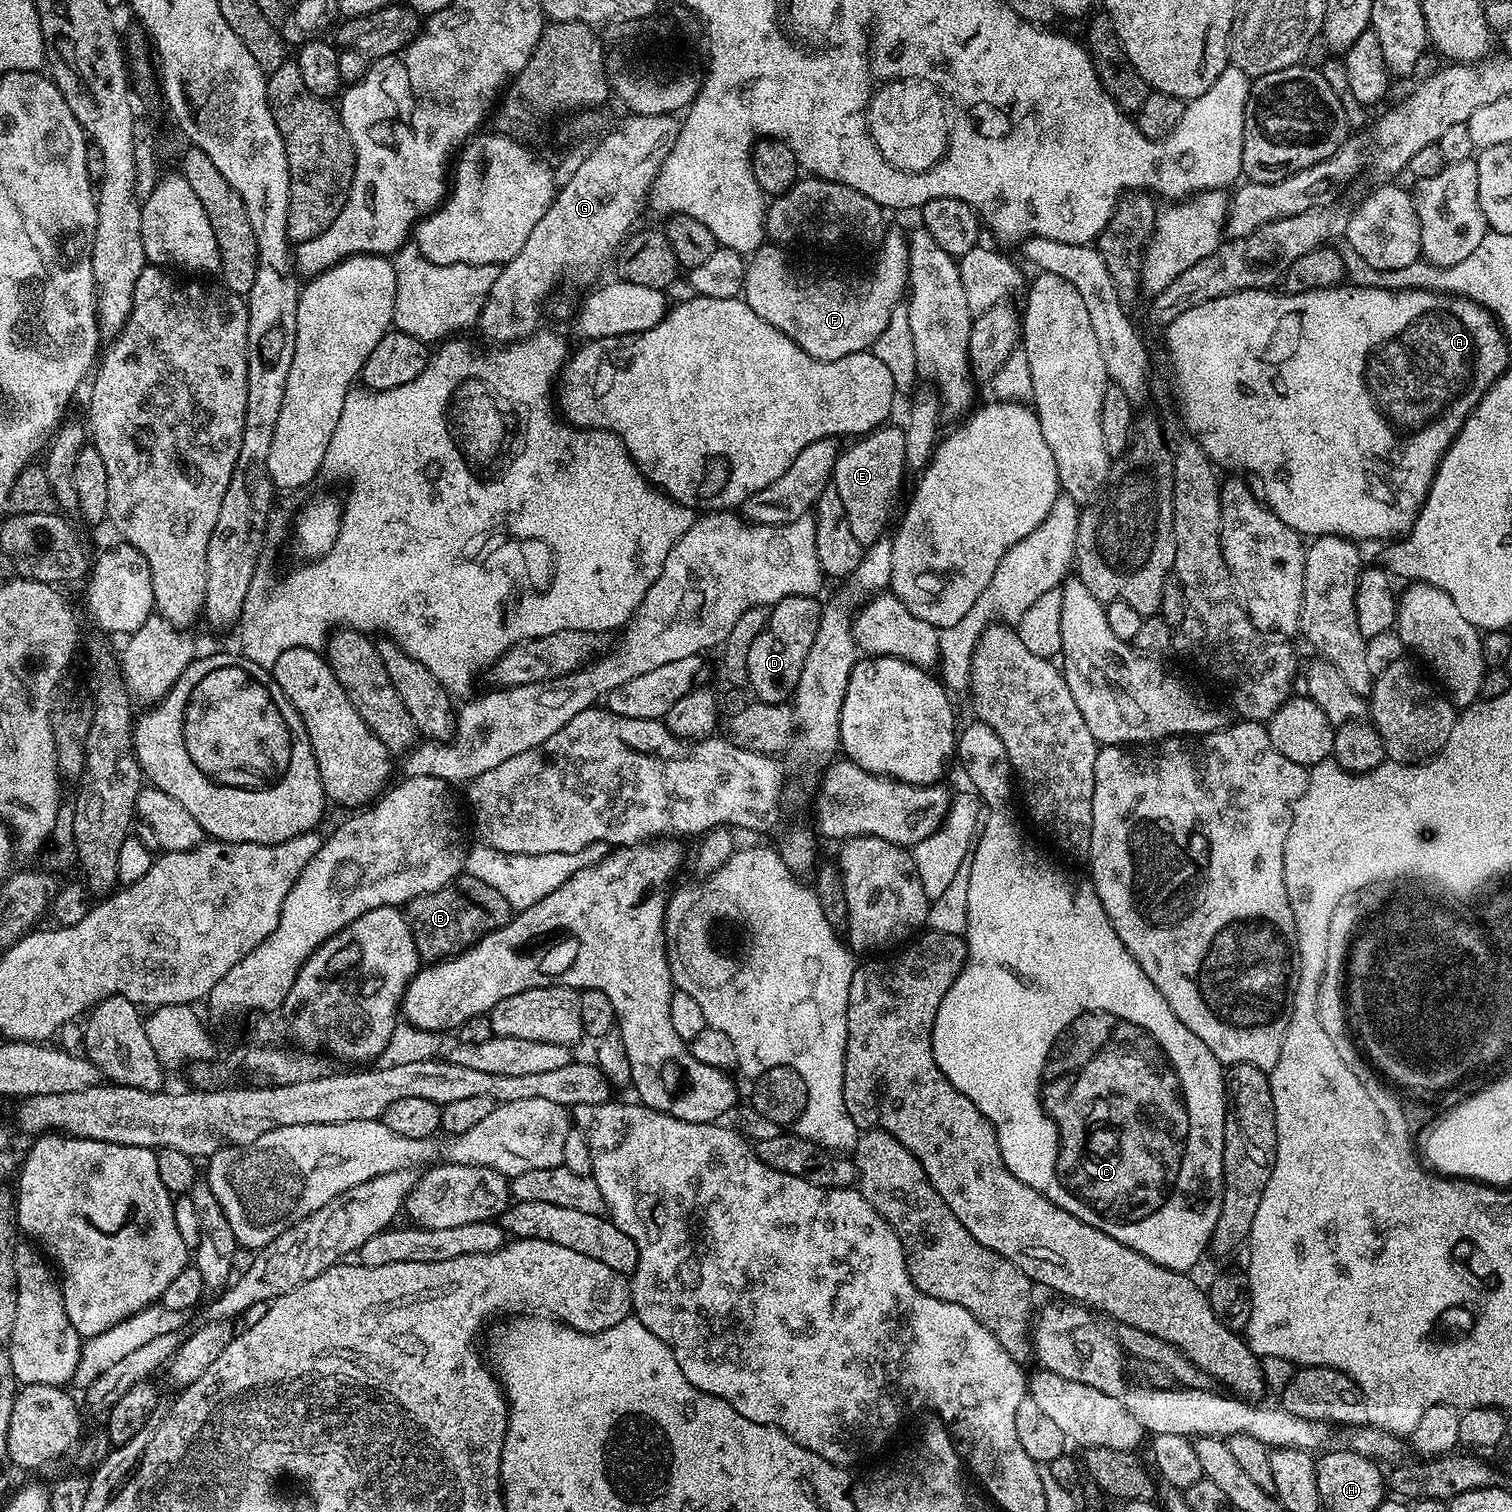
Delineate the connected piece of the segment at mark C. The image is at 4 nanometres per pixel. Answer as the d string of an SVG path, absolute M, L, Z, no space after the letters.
M979 718L973 719L973 724L968 724L965 728L963 725L959 729L954 756L957 761L960 759L961 770L973 784L969 785L990 809L990 818L979 829L971 849L973 865L970 866L970 886L967 891L968 961L964 963L954 986L946 990L946 998L942 998L938 1006L932 1031L934 1062L938 1062L942 1074L946 1074L954 1090L966 1094L966 1098L970 1098L970 1102L974 1102L974 1106L978 1106L980 1113L992 1123L998 1138L1000 1156L1021 1182L1041 1192L1062 1210L1074 1214L1074 1218L1110 1234L1110 1238L1150 1258L1150 1262L1158 1262L1158 1266L1166 1266L1175 1272L1191 1273L1191 1268L1199 1262L1200 1255L1209 1251L1214 1226L1222 1210L1225 1069L1220 1060L1210 1054L1206 1042L1202 1042L1198 1034L1182 1026L1174 1010L1170 1010L1166 998L1162 998L1154 982L1146 978L1142 966L1138 966L1126 946L1122 946L1122 938L1118 938L1091 879L1068 877L1066 869L1051 864L1038 849L1028 845L1023 830L1016 825L1015 810L1008 805L1008 799L1012 796L1014 773L998 734L994 734L994 730L990 730L990 726L983 724Z

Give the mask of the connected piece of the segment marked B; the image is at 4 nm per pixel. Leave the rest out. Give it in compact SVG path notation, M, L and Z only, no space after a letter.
M464 874L459 877L458 882L441 888L439 892L427 892L408 901L406 915L414 938L414 946L420 951L425 961L435 962L447 960L455 953L466 951L471 944L477 944L486 934L506 926L512 921L514 911L510 902L498 890L494 890L494 887L486 885L478 878Z

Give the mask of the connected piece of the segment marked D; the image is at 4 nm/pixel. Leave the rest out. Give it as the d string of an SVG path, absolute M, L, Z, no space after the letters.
M791 596L771 605L766 626L762 634L754 638L746 658L747 687L752 688L756 695L753 697L759 703L787 704L793 699L806 656L817 637L822 609L818 601L816 596Z

